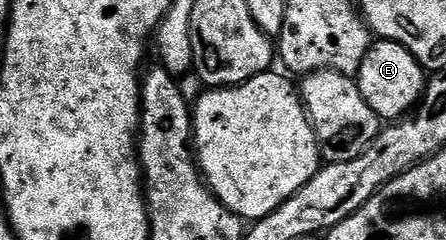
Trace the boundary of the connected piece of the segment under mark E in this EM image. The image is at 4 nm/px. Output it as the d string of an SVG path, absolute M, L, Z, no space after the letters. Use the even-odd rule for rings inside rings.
M373 41L372 46L366 52L366 58L362 60L362 68L354 77L356 87L362 92L362 100L366 100L366 104L370 104L370 108L374 108L374 112L381 120L399 120L411 115L424 96L425 69L406 47L397 42Z

